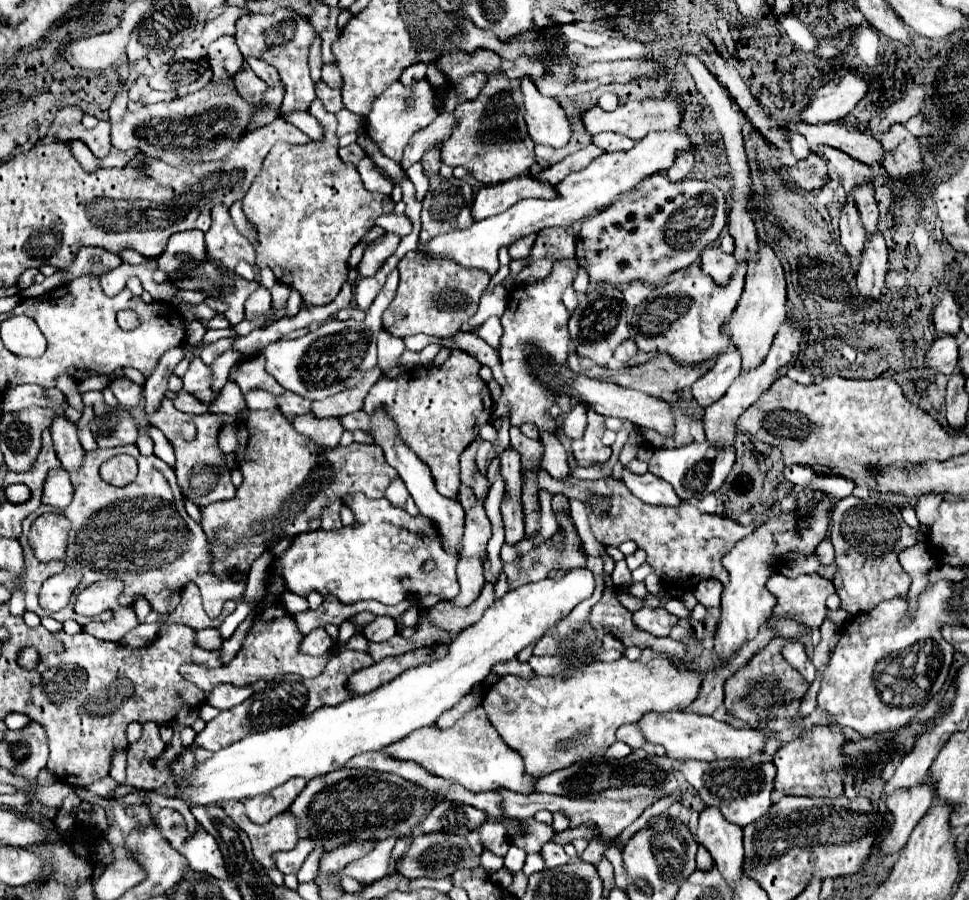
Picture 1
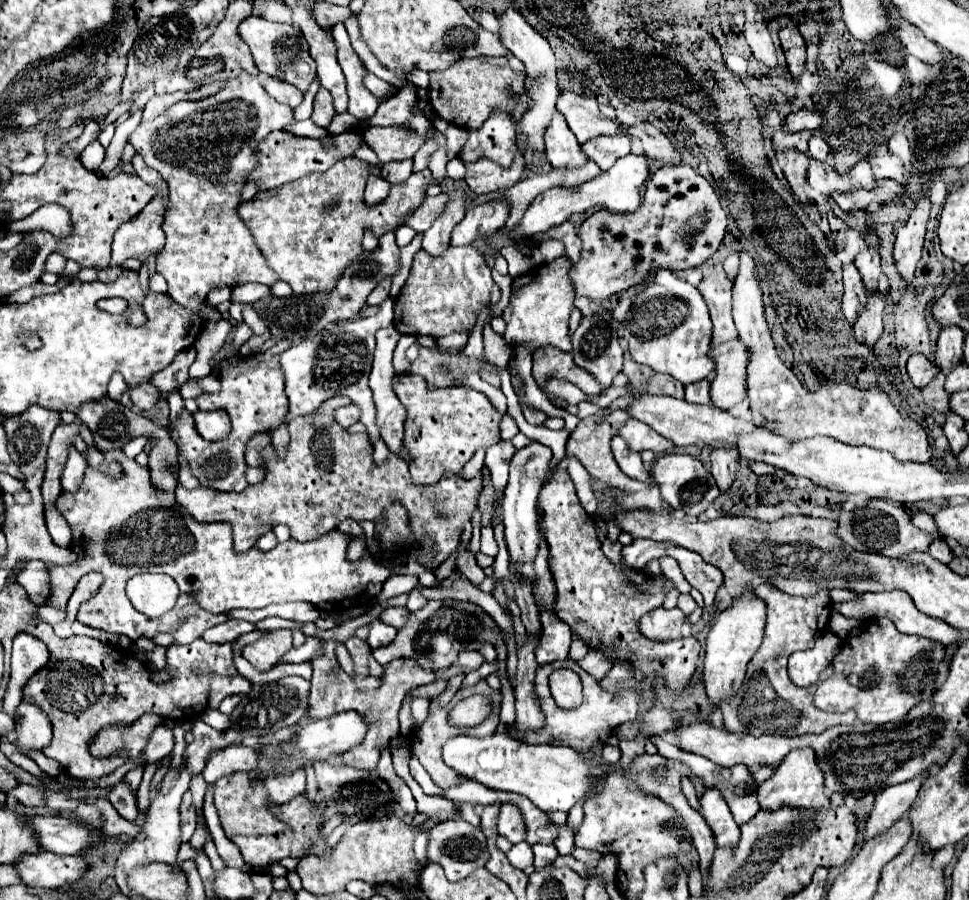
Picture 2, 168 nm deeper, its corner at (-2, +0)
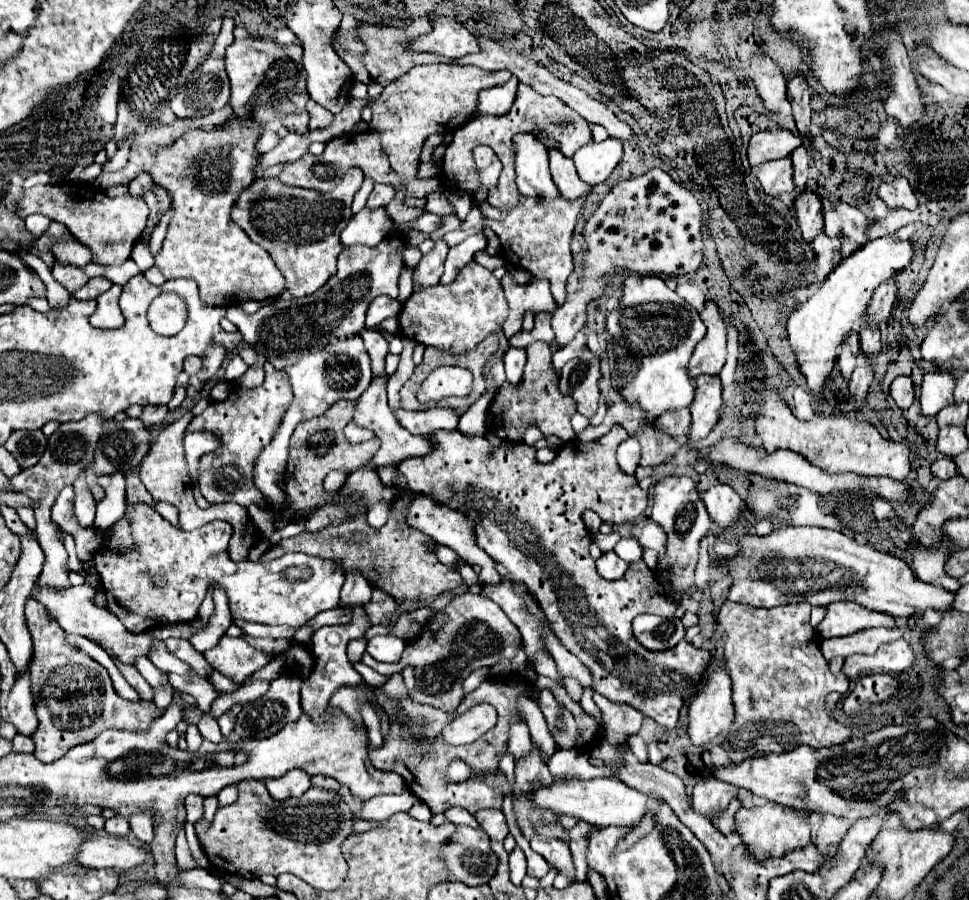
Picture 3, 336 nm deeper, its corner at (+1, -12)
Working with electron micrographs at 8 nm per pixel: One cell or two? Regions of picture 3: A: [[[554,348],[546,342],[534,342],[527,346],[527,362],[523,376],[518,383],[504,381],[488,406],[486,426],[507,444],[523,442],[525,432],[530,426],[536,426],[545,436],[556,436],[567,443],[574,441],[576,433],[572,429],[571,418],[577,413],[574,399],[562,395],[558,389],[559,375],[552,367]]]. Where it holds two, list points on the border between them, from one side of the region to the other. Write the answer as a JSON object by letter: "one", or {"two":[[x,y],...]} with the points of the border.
{"A":"one"}

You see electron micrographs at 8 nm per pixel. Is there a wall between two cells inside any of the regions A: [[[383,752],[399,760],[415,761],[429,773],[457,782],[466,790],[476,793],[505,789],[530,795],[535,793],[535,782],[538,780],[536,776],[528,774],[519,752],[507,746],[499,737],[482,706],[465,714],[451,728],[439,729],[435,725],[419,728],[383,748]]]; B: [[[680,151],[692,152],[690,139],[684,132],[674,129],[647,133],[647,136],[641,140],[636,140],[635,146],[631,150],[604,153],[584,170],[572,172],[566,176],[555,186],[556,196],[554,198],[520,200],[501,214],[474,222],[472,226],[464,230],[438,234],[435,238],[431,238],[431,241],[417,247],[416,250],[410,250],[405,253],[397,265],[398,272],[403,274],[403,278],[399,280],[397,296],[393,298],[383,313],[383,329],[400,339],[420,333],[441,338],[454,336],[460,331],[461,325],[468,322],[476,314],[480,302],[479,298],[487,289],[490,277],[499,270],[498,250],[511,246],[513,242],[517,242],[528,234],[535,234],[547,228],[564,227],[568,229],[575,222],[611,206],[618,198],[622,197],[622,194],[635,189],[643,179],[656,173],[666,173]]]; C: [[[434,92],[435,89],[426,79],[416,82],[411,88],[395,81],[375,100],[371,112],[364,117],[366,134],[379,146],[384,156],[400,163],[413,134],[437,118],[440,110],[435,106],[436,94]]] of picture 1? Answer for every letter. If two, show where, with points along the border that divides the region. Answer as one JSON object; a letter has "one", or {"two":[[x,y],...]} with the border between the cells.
{"A":"one","B":{"two":[[420,246],[430,257],[448,257],[466,267],[483,269],[490,276]]},"C":"one"}

